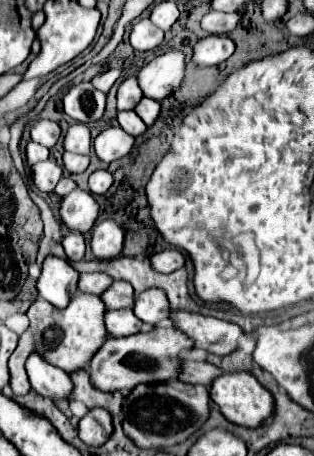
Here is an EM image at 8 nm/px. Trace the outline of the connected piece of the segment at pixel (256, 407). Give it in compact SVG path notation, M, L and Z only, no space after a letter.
M247 371L221 373L209 395L231 423L243 427L257 427L273 413L273 395Z

